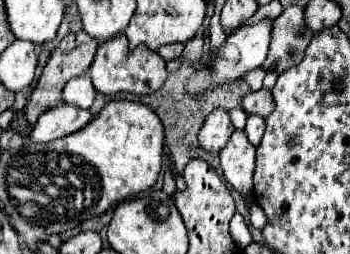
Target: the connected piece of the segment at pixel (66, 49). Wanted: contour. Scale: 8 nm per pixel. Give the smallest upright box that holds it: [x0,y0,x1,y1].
[23,32,99,124]

